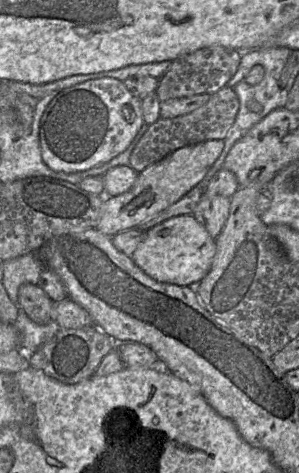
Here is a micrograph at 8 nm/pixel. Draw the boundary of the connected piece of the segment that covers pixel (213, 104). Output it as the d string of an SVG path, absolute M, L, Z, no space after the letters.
M224 86L211 94L205 105L188 114L175 118L160 117L148 127L148 130L134 148L130 155L130 166L140 173L182 147L207 140L224 140L235 122L239 105L239 99L235 91L228 86Z

